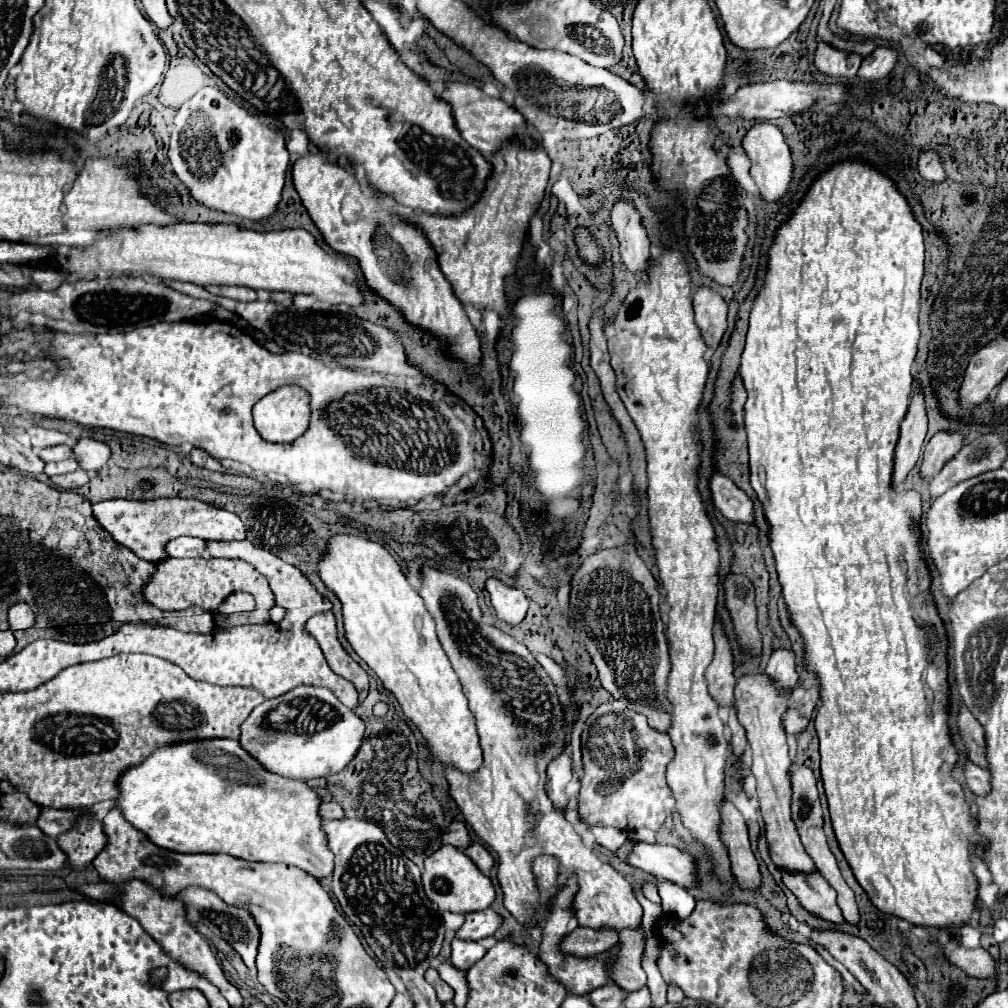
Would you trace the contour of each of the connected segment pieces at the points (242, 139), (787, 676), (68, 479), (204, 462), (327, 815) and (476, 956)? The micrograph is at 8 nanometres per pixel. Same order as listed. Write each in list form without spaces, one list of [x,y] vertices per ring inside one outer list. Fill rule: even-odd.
[[[203,87],[181,105],[173,119],[169,159],[197,201],[255,221],[275,211],[289,167],[283,133],[269,129],[217,87]]]
[[[791,649],[773,651],[767,663],[767,675],[771,675],[777,691],[793,691],[799,679],[795,671],[795,653]]]
[[[77,469],[75,473],[67,473],[67,475],[57,475],[51,479],[57,487],[63,487],[63,489],[77,489],[77,487],[83,487],[89,477],[83,469]]]
[[[193,449],[191,451],[191,461],[195,463],[195,465],[199,465],[199,467],[213,467],[213,471],[221,471],[221,463],[217,461],[217,459],[213,459],[207,451],[203,451],[203,449]],[[215,467],[219,467],[219,469],[215,469]]]
[[[335,801],[323,803],[323,819],[341,819],[341,817],[345,817],[345,811],[339,803]]]
[[[453,939],[451,943],[453,955],[451,963],[463,971],[467,971],[473,963],[477,963],[485,955],[485,947],[479,941],[469,941],[469,939]]]

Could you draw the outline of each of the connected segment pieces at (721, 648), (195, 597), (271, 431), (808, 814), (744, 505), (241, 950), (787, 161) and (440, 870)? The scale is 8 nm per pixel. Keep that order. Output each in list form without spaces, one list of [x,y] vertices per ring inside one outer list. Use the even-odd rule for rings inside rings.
[[[717,621],[713,627],[713,639],[715,639],[715,657],[707,669],[707,681],[709,681],[709,693],[719,703],[719,707],[733,707],[733,657],[729,641],[721,629],[721,623]]]
[[[165,559],[163,563],[157,563],[157,573],[151,577],[151,581],[145,585],[145,599],[163,609],[163,611],[181,611],[187,607],[203,607],[205,611],[217,611],[219,603],[235,593],[235,591],[247,591],[255,597],[257,607],[251,613],[235,613],[227,619],[217,619],[217,625],[247,625],[247,623],[269,623],[269,609],[275,605],[273,591],[269,589],[267,579],[249,563],[243,559]]]
[[[283,385],[269,395],[265,395],[255,407],[253,407],[253,419],[255,419],[255,429],[257,433],[271,443],[289,443],[301,437],[311,419],[311,407],[309,407],[309,393],[299,387],[299,385]]]
[[[801,765],[795,771],[791,771],[791,789],[793,789],[793,795],[791,795],[791,819],[797,825],[797,831],[801,835],[801,843],[805,847],[805,851],[811,855],[811,859],[815,861],[815,867],[819,869],[819,873],[837,891],[837,905],[841,907],[845,921],[851,923],[851,925],[857,925],[859,923],[859,909],[857,909],[857,903],[855,903],[855,895],[849,889],[849,885],[843,881],[841,871],[839,871],[837,861],[835,861],[835,855],[827,847],[827,839],[825,839],[825,833],[823,833],[823,815],[821,815],[819,791],[817,791],[817,783],[815,783],[813,771],[809,767],[805,767],[805,765]]]
[[[713,473],[709,479],[709,489],[715,507],[735,523],[753,523],[753,503],[751,499],[725,475]]]
[[[191,887],[183,891],[183,899],[187,899],[187,919],[191,919],[191,923],[201,921],[205,927],[209,927],[215,935],[223,937],[245,961],[245,965],[249,969],[255,969],[255,957],[257,957],[257,947],[259,947],[259,939],[261,939],[261,931],[253,919],[253,915],[247,909],[241,907],[231,907],[227,905],[221,897],[217,897],[213,891],[209,889],[201,889],[201,887]]]
[[[755,123],[743,137],[741,147],[745,149],[749,161],[751,161],[751,177],[755,185],[759,187],[761,195],[767,201],[777,201],[787,193],[787,187],[791,183],[791,173],[793,173],[793,163],[791,163],[791,153],[785,143],[785,137],[781,129],[773,123]]]
[[[443,845],[435,855],[429,855],[425,859],[425,869],[423,869],[423,887],[427,897],[437,903],[439,909],[443,911],[453,911],[453,913],[473,913],[473,911],[483,911],[491,907],[495,899],[495,887],[489,877],[485,877],[477,865],[463,855],[461,849]]]

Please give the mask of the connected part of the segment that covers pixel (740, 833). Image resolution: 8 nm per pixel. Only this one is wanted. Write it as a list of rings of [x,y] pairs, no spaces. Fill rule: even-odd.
[[[727,795],[723,797],[721,803],[723,805],[719,805],[719,813],[721,813],[719,837],[731,857],[731,869],[741,887],[757,887],[761,883],[761,873],[749,845],[745,819]]]

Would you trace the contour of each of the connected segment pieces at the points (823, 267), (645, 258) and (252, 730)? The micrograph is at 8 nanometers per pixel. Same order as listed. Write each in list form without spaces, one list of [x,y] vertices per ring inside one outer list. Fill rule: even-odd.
[[[845,159],[815,177],[807,195],[793,209],[789,219],[777,227],[767,257],[765,279],[749,313],[747,343],[739,369],[749,395],[745,403],[745,429],[749,439],[751,487],[763,503],[763,513],[771,529],[769,545],[775,557],[779,583],[783,587],[789,621],[803,637],[805,669],[815,673],[821,693],[815,731],[821,743],[821,777],[829,801],[833,831],[857,883],[865,889],[869,901],[879,911],[905,919],[915,927],[943,929],[949,937],[953,937],[953,925],[967,925],[971,915],[977,911],[979,881],[973,873],[969,847],[977,847],[985,839],[977,833],[979,819],[971,815],[963,785],[951,777],[953,767],[959,763],[959,751],[953,745],[947,713],[947,705],[951,701],[947,659],[949,641],[945,639],[945,623],[939,617],[931,595],[929,563],[921,549],[921,495],[913,489],[893,487],[893,453],[899,439],[899,423],[907,413],[909,397],[913,393],[911,365],[917,355],[919,341],[919,287],[925,257],[923,227],[915,219],[911,205],[897,189],[895,181],[863,159]]]
[[[619,199],[611,209],[611,227],[615,229],[621,245],[621,261],[637,275],[637,279],[643,279],[651,257],[651,243],[645,227],[641,225],[641,213],[629,201]]]
[[[295,687],[281,697],[269,699],[255,707],[241,727],[241,745],[247,749],[263,767],[291,779],[313,779],[329,777],[343,771],[349,761],[361,749],[365,737],[365,721],[355,715],[353,709],[345,707],[331,689],[327,687]],[[279,705],[297,705],[297,717],[287,725],[277,725],[269,719],[271,711]]]

